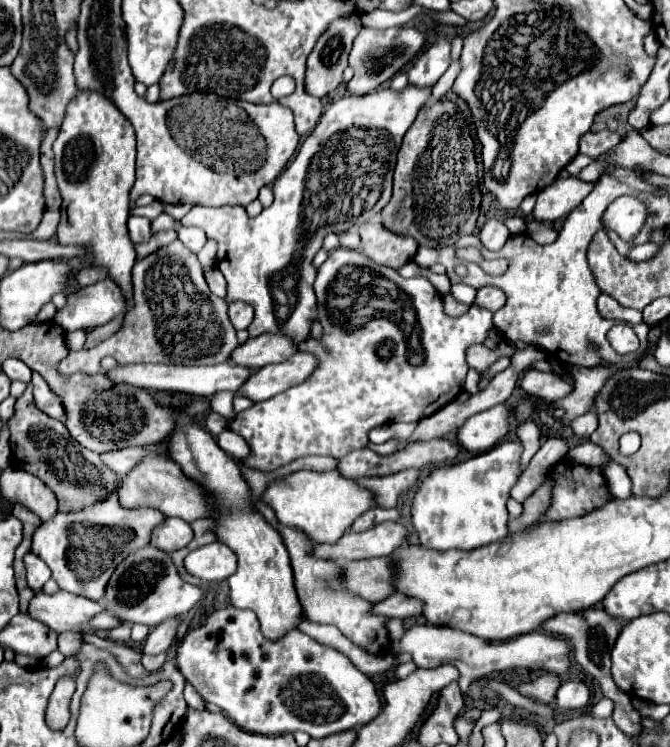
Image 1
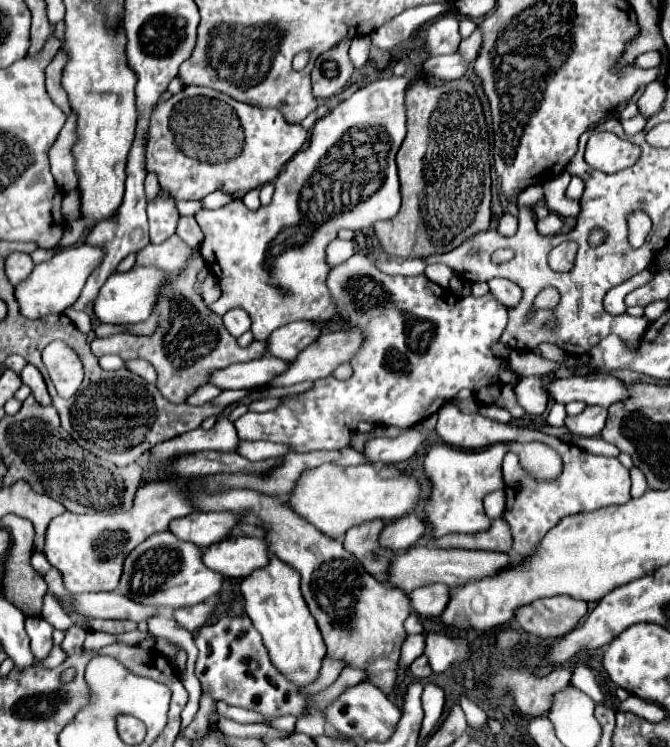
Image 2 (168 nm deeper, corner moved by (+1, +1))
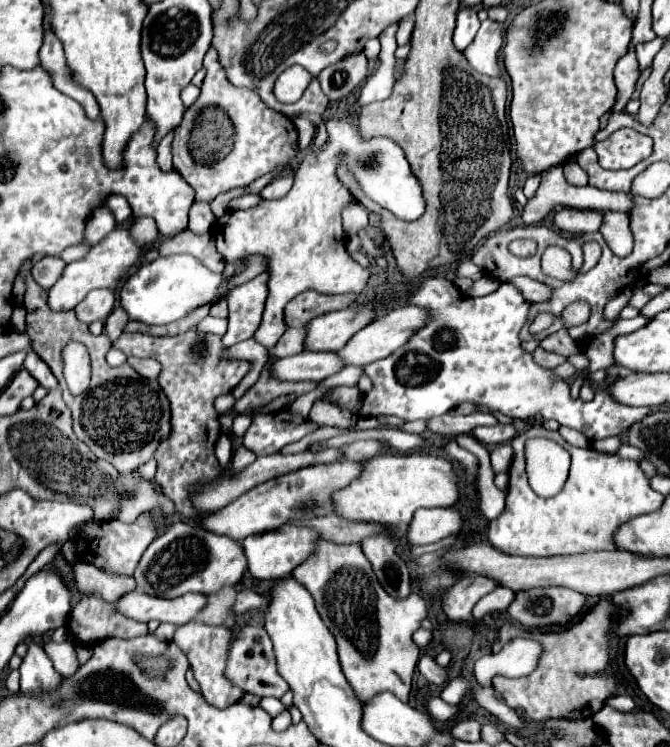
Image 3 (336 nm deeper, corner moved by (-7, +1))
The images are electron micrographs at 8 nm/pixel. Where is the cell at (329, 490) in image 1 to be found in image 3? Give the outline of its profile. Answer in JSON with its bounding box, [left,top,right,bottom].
[333,453,459,527]

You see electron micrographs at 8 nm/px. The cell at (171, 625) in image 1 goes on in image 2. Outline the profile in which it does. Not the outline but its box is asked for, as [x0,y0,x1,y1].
[173,603,213,631]

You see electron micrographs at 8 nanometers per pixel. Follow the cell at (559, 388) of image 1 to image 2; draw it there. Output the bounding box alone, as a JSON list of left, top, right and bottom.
[547,371,627,407]

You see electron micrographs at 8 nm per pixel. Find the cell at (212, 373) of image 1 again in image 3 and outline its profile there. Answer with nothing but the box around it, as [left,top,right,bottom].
[273,351,345,381]

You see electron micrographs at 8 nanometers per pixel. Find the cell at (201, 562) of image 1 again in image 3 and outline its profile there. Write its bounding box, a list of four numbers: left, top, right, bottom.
[243,525,319,581]

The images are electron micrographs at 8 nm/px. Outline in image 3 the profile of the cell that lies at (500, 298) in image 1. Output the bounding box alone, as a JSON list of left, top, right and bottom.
[511,277,551,303]

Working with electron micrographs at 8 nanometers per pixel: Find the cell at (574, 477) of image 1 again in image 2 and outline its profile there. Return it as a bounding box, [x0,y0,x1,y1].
[503,435,631,555]

